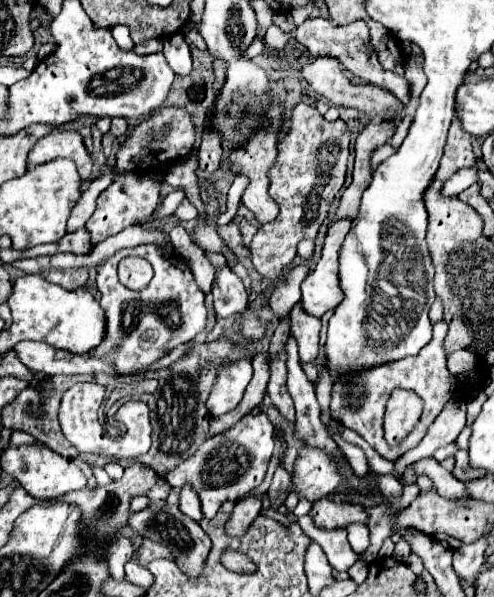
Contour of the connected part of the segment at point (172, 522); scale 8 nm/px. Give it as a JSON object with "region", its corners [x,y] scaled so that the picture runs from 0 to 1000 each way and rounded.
{"region":[[[306,841],[294,854],[269,861],[261,868],[261,881],[269,891],[285,891],[294,901],[310,901],[326,911],[334,911],[346,928],[350,938],[358,941],[358,948],[366,951],[370,961],[379,961],[383,968],[403,968],[407,955],[415,951],[423,921],[427,921],[427,905],[415,894],[415,888],[407,888],[407,881],[399,874],[391,874],[387,868],[374,868],[374,861],[366,861],[366,854],[358,848],[326,848],[326,841]]]}

